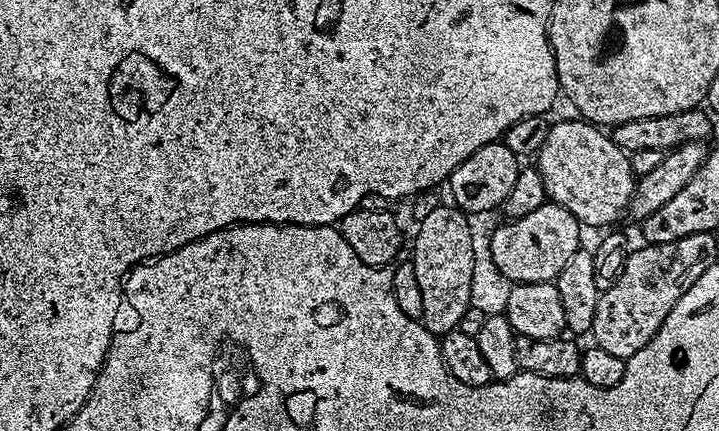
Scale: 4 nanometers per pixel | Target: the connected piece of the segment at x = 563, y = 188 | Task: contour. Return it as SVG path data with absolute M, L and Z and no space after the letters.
M575 118L576 120L560 120L551 125L548 129L548 133L546 134L546 140L542 142L542 146L540 147L539 152L536 153L534 157L534 167L542 174L542 182L546 188L546 194L548 195L548 200L553 204L557 204L558 207L564 208L570 214L574 214L574 218L579 220L581 225L587 226L588 224L592 228L604 228L607 229L609 226L607 224L612 224L615 222L619 216L623 217L625 213L628 211L628 203L630 202L630 198L634 194L634 190L636 189L636 182L638 177L632 173L632 167L630 166L630 162L628 161L629 153L624 152L620 149L615 142L612 141L611 135L607 131L601 130L597 125L588 123L587 120L583 118Z

